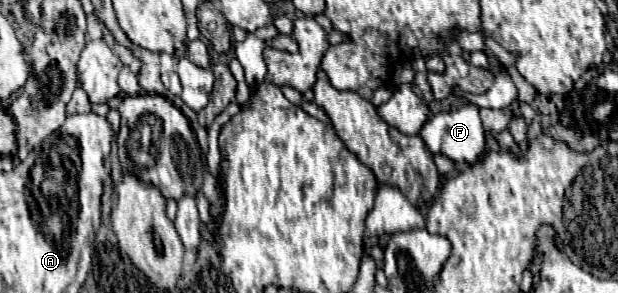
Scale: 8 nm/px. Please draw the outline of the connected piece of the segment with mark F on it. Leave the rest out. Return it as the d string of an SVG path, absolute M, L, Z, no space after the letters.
M463 104L457 110L451 112L441 112L435 114L433 118L429 118L423 128L419 130L421 140L425 142L425 148L435 156L435 154L443 154L455 162L475 162L485 146L485 130L479 118L479 106L475 104Z

